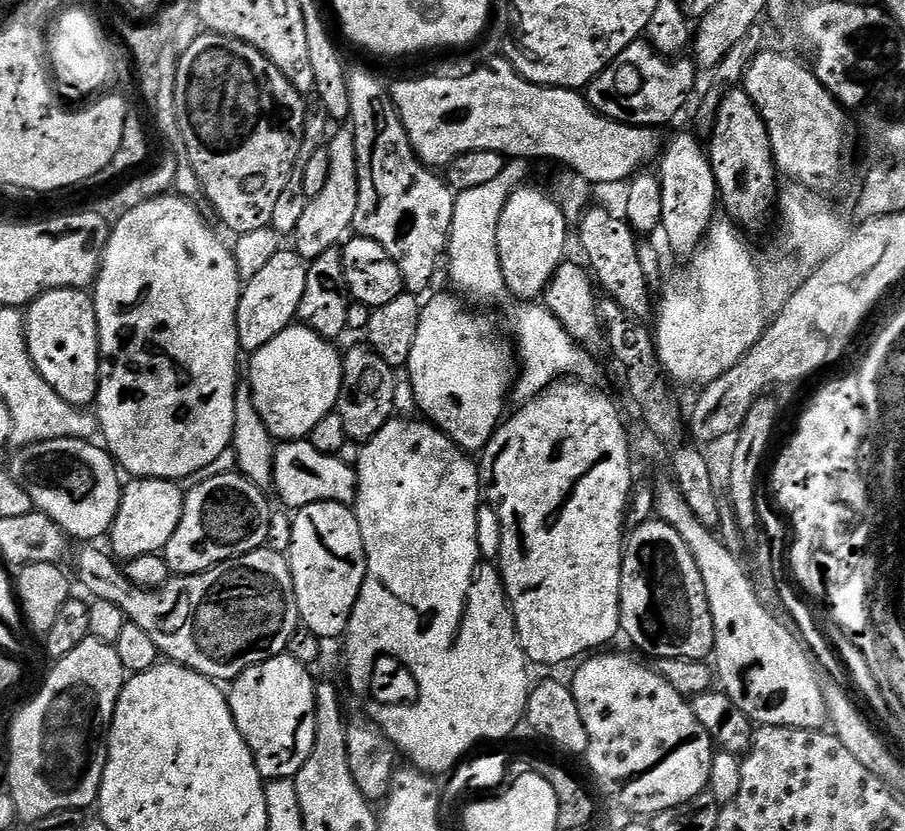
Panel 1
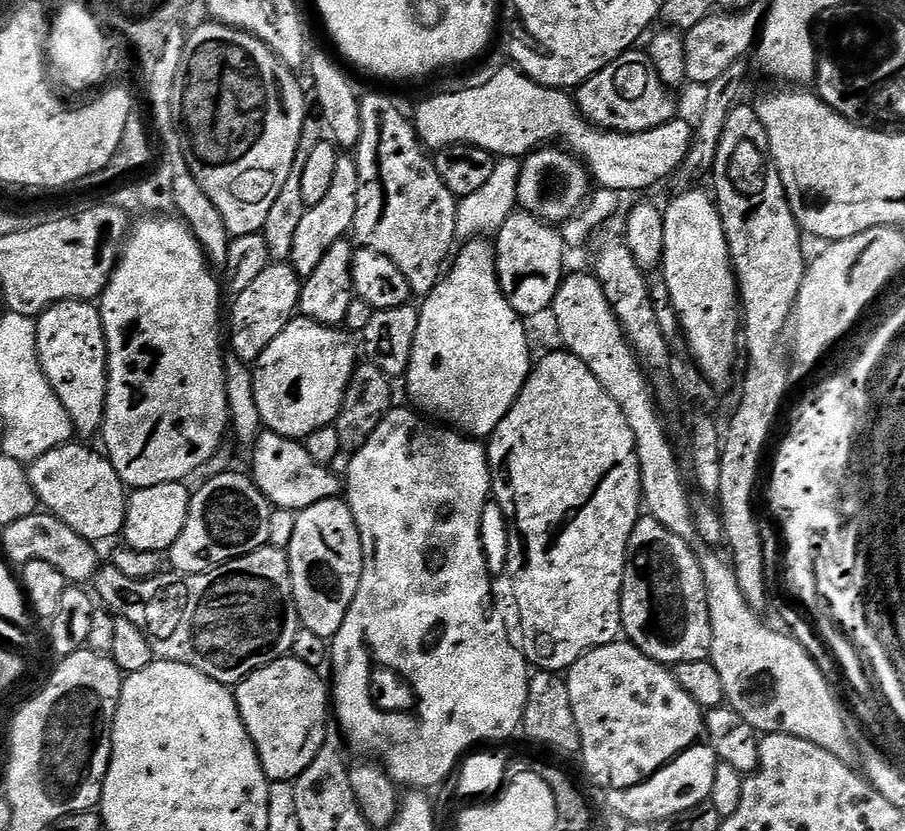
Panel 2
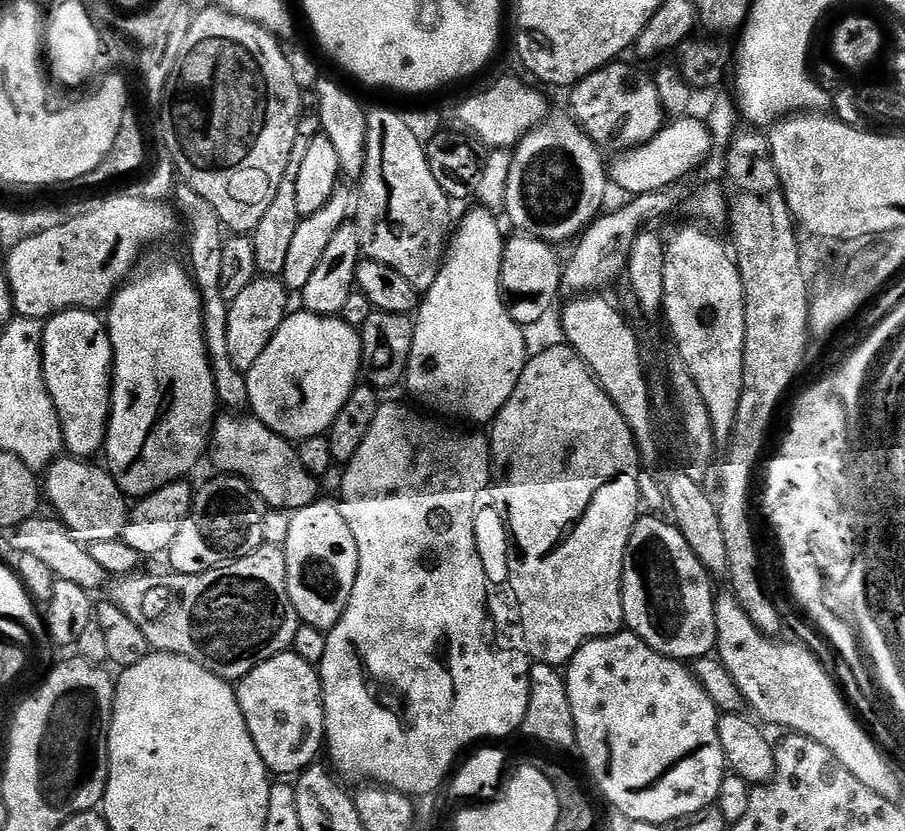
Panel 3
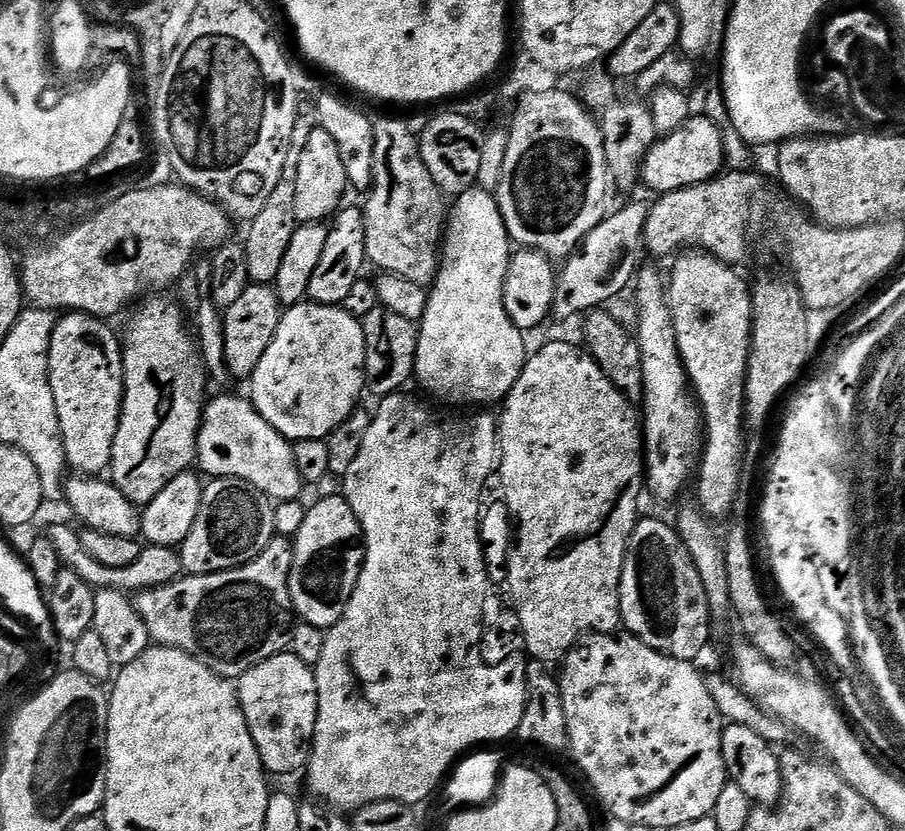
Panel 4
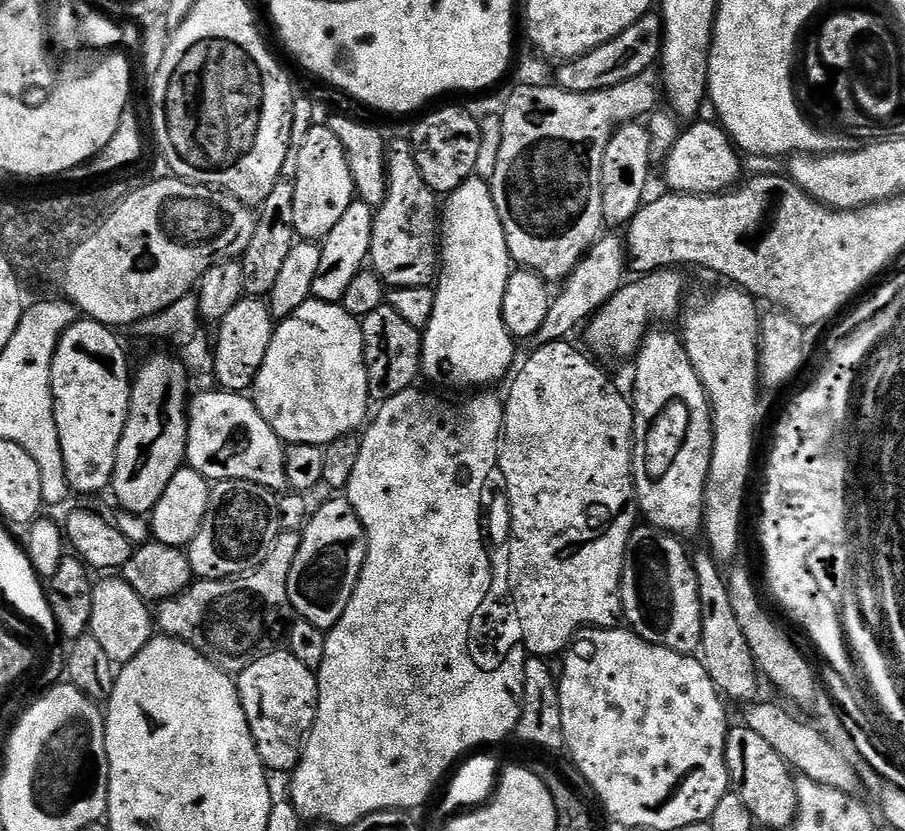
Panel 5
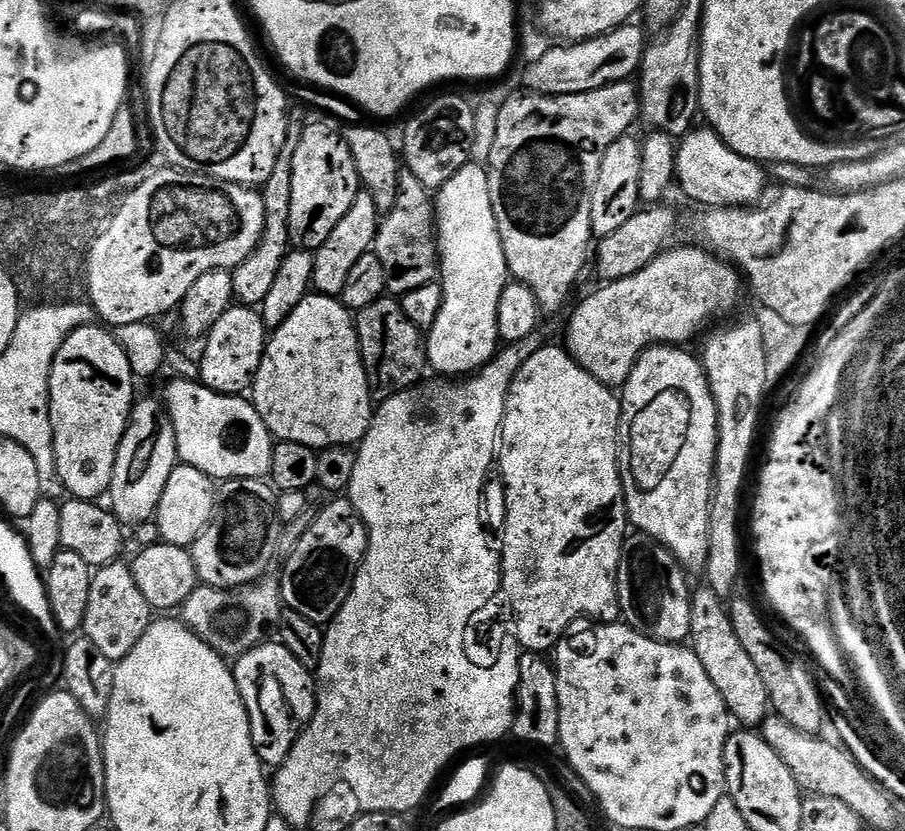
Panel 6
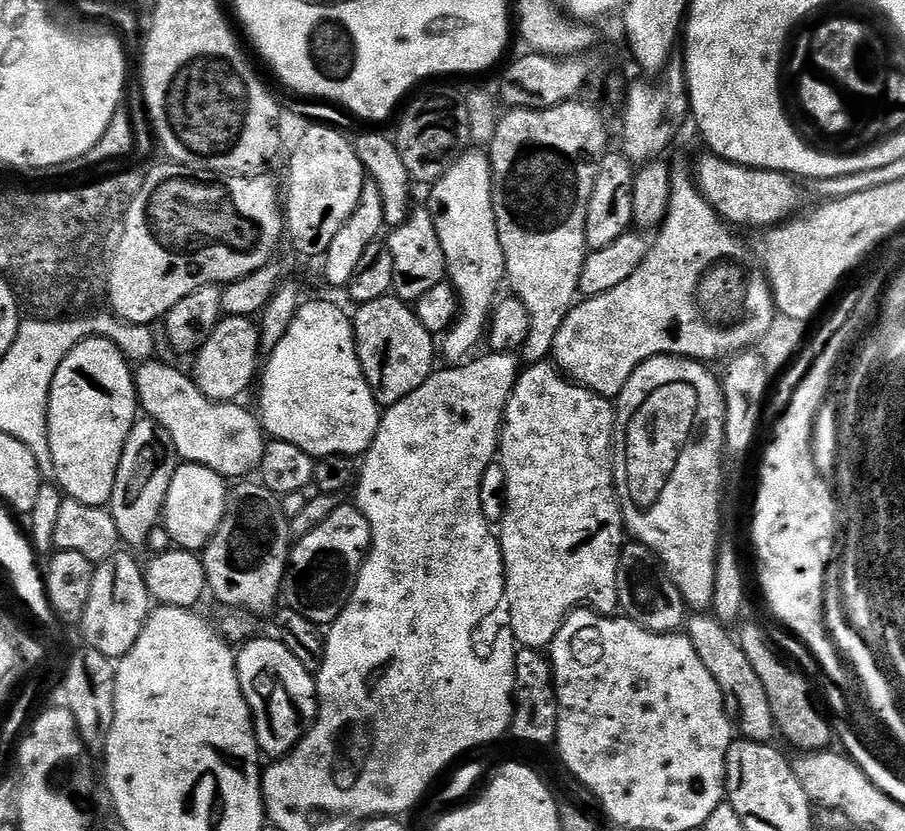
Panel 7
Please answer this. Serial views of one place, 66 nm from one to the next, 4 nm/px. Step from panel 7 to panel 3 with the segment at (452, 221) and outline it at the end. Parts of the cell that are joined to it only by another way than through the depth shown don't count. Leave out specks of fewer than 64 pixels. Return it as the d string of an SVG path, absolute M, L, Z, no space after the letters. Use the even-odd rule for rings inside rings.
M475 207L461 220L459 217L448 241L444 262L438 270L438 278L434 278L434 286L430 286L418 305L406 385L422 403L433 408L433 413L445 412L448 416L469 420L472 426L488 426L502 406L510 402L510 394L514 394L514 386L518 386L518 378L522 378L522 370L528 365L530 351L524 341L525 329L510 318L504 295L500 293L506 232L500 229L499 222L492 217L495 215L489 209Z

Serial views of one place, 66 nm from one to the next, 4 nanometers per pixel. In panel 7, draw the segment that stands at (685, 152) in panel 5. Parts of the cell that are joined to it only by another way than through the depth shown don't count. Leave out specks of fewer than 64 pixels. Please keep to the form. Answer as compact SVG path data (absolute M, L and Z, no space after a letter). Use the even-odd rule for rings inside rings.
M704 154L700 165L695 165L694 175L700 193L707 198L712 209L721 220L737 229L763 230L775 224L783 224L793 215L796 203L800 200L796 193L797 181L793 177L783 172L767 172L761 168L731 164L711 154Z

